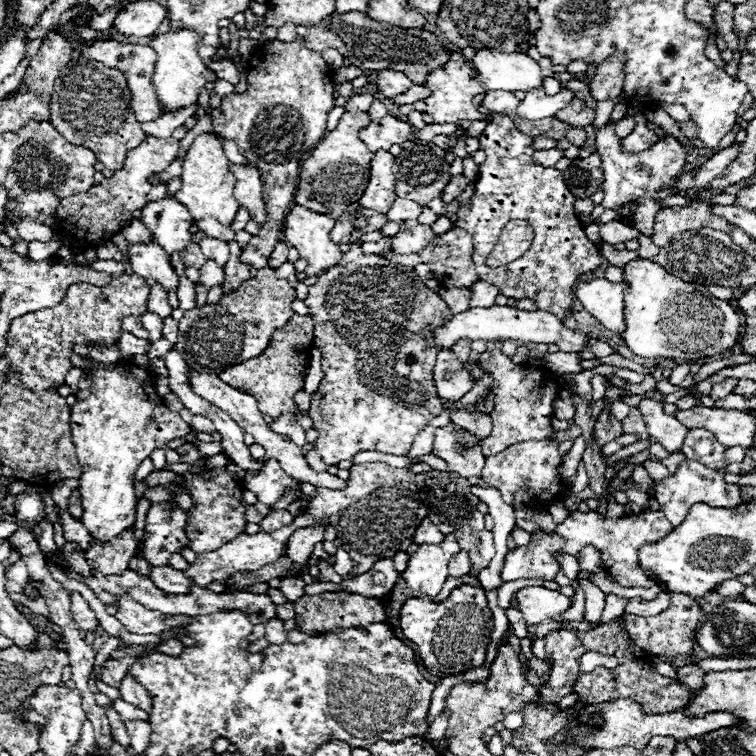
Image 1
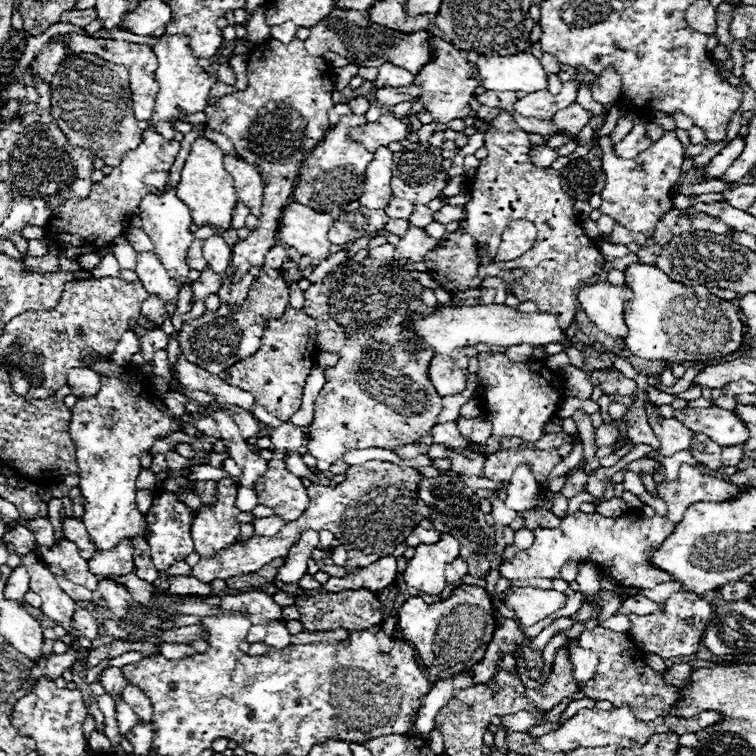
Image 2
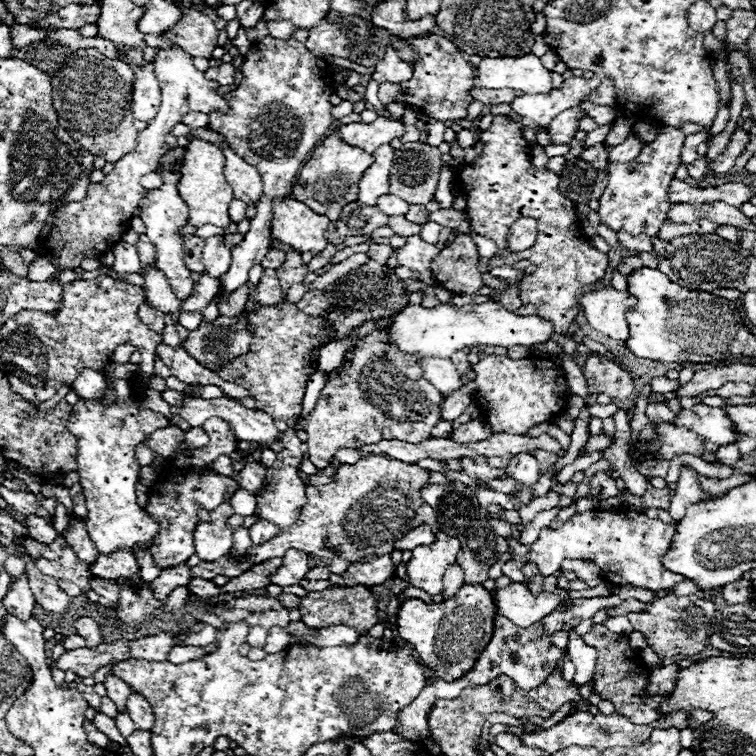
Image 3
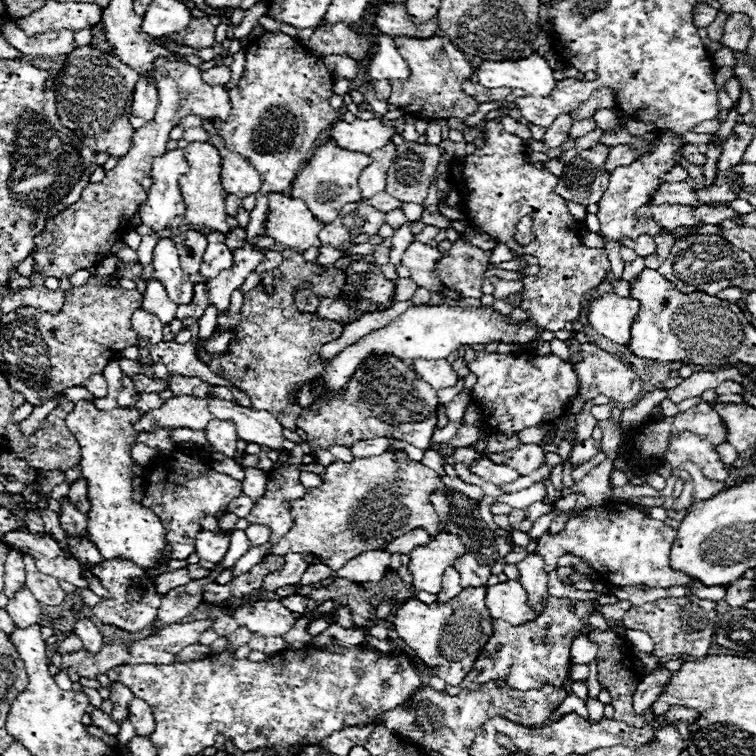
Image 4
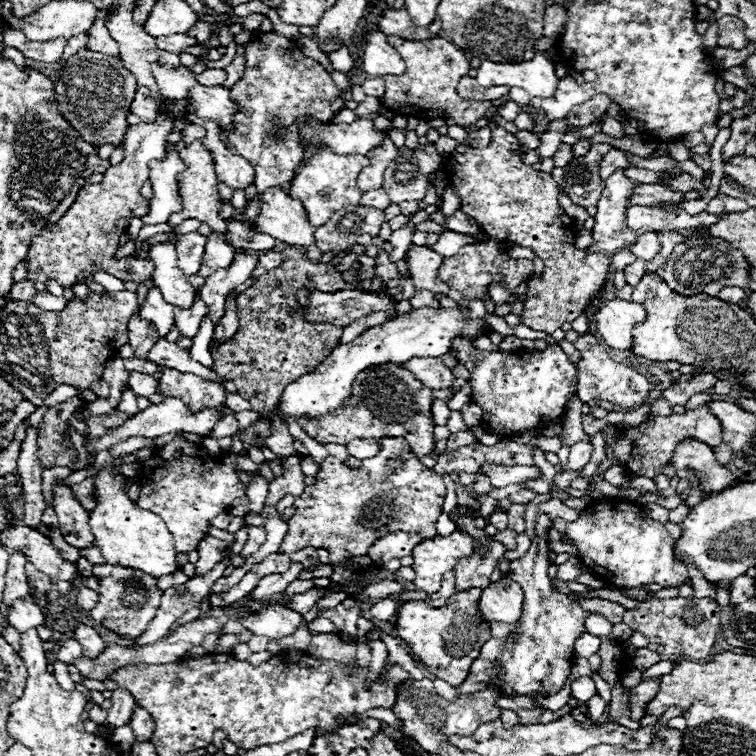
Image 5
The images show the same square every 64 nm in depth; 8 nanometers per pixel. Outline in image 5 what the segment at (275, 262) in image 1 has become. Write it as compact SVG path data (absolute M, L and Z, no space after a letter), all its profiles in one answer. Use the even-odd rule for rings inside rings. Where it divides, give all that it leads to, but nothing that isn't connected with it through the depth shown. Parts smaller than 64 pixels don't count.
M266 252L266 254L262 254L260 258L258 258L258 264L256 264L256 270L252 272L252 278L258 278L258 276L262 276L262 274L266 274L268 270L274 270L274 268L278 268L282 264L282 256L278 254L278 252Z

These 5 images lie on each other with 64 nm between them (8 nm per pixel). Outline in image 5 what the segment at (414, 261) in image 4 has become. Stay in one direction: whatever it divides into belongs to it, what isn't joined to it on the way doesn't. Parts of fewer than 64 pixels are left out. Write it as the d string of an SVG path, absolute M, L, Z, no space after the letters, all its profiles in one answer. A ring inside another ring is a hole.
M412 246L408 252L408 268L416 290L428 290L434 294L448 294L448 286L440 282L438 270L442 266L442 256L424 246Z

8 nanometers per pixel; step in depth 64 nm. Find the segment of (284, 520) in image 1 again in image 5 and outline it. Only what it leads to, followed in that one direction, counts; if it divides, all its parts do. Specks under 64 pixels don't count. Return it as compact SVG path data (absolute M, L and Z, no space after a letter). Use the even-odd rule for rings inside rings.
M250 526L248 542L244 544L244 548L242 548L240 556L242 556L242 558L248 558L248 556L256 554L256 550L262 546L262 542L264 542L264 540L266 540L266 532L264 532L262 528L258 528L258 526Z

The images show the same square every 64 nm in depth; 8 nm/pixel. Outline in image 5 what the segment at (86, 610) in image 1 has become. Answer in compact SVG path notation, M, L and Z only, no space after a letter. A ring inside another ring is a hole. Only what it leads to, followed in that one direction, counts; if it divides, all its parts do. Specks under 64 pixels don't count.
M84 624L76 628L76 636L74 638L80 642L84 658L98 658L106 648L102 638L96 634L96 630L90 628L90 626L84 626Z

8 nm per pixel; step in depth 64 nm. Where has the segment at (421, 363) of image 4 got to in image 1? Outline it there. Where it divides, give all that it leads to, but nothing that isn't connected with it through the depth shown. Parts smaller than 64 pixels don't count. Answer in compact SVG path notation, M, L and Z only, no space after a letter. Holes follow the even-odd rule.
M440 350L434 364L434 386L440 398L458 400L474 386L474 380L452 352Z

